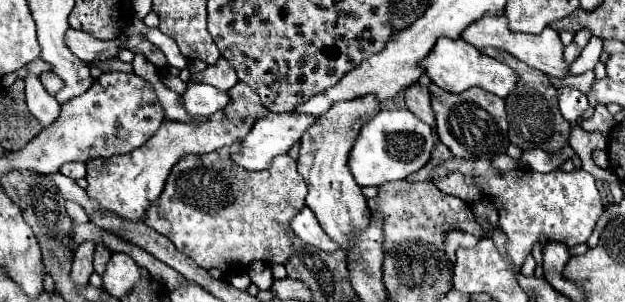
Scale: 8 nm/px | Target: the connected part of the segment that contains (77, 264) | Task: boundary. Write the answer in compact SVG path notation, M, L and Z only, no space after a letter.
M84 242L78 250L78 254L74 254L74 262L72 262L72 270L70 270L70 278L76 286L86 286L90 274L94 272L92 268L92 258L94 258L94 242Z

